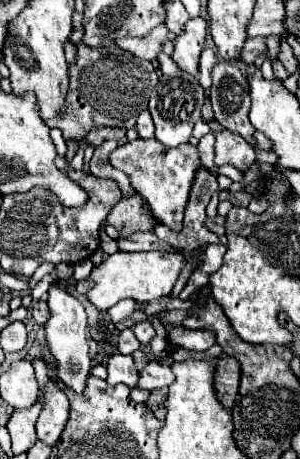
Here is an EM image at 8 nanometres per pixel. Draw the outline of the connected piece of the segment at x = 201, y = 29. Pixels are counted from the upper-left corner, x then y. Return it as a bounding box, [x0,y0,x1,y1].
[173,18,207,76]

